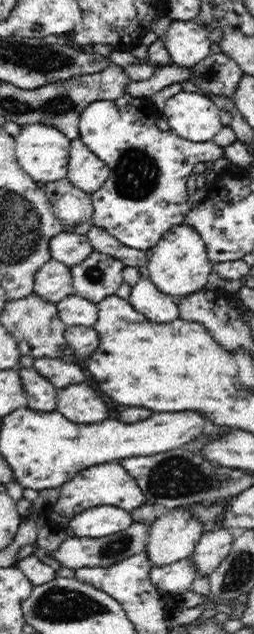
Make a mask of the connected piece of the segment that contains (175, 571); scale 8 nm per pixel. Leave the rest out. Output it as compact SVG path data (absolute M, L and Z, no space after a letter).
M189 558L167 567L152 567L149 571L149 583L166 594L177 595L191 589L197 577L195 571L196 568Z

